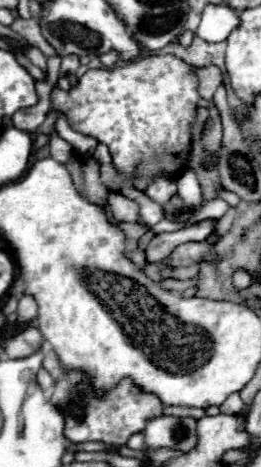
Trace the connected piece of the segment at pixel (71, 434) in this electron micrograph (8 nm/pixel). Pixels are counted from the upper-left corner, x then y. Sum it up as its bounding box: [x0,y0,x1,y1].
[50,369,164,447]

